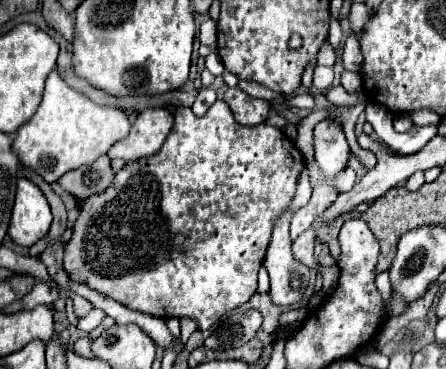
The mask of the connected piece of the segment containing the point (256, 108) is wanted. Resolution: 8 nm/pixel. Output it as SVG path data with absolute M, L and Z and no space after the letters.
M238 86L228 88L228 92L224 94L224 102L230 106L236 122L244 126L254 126L264 122L270 112L270 102L252 98L246 92L242 92Z

